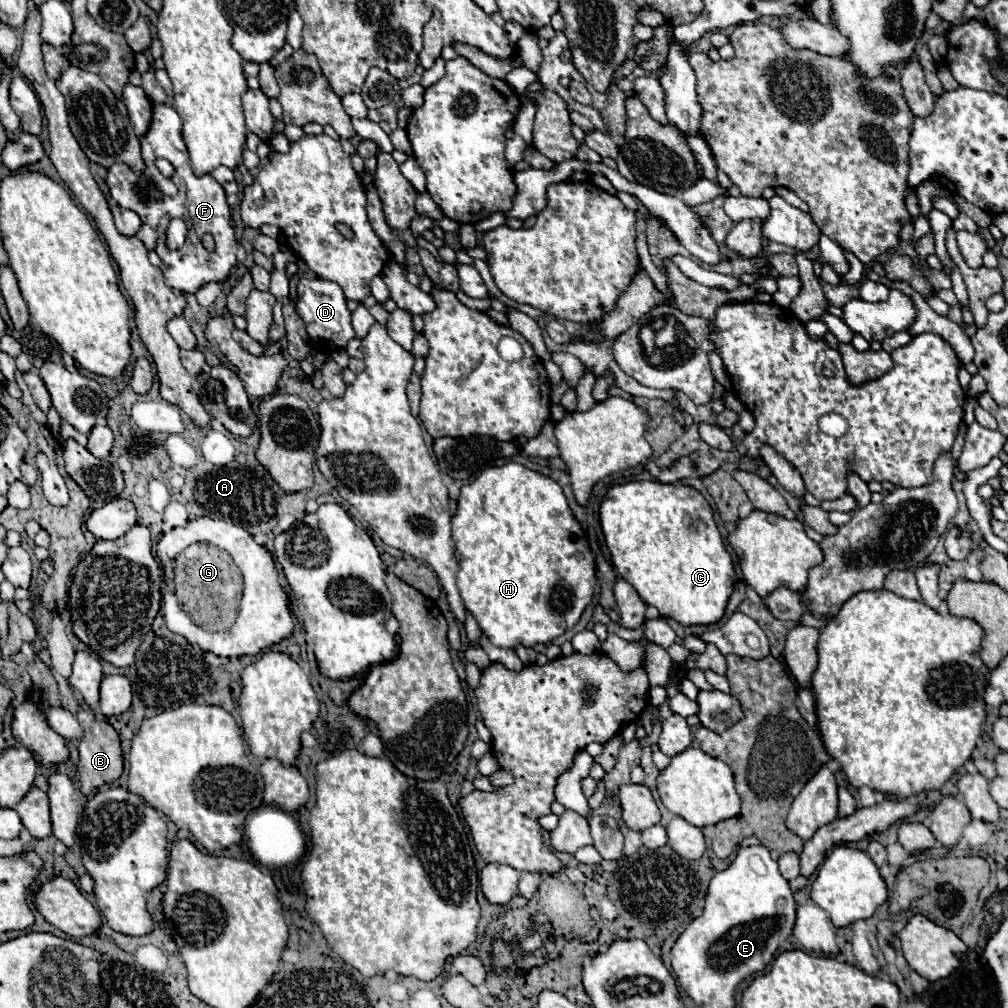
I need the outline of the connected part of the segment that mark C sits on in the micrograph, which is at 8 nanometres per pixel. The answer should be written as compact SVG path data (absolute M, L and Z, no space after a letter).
M656 480L612 486L600 506L600 524L616 572L636 588L644 604L654 606L662 616L674 618L684 626L714 624L722 618L734 586L734 566L722 544L712 508L698 490Z

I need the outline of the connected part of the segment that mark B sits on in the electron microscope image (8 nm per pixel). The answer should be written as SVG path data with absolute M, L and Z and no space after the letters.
M80 710L78 712L80 726L84 728L84 736L80 740L80 762L78 762L78 780L82 794L90 796L96 788L114 782L122 774L122 750L120 750L120 738L118 732L108 722L96 722L94 714Z

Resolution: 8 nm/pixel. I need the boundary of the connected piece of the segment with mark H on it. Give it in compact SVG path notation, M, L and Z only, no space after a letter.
M508 462L504 466L486 468L474 482L462 486L460 498L458 498L458 510L452 516L452 538L454 538L454 544L456 544L456 556L458 556L458 564L460 564L460 570L456 574L456 582L458 582L460 596L464 600L464 608L474 616L482 634L488 636L488 640L494 646L500 646L500 648L506 648L506 650L516 650L516 646L532 648L536 644L548 644L550 640L554 640L556 636L560 636L568 628L572 628L578 622L578 618L582 616L584 608L592 600L594 584L596 584L594 554L588 548L588 542L586 542L586 538L580 530L580 524L572 516L572 510L570 510L570 506L568 506L568 502L562 494L562 488L552 478L548 478L544 474L538 474L538 472L532 472L532 470L524 468L522 464Z

